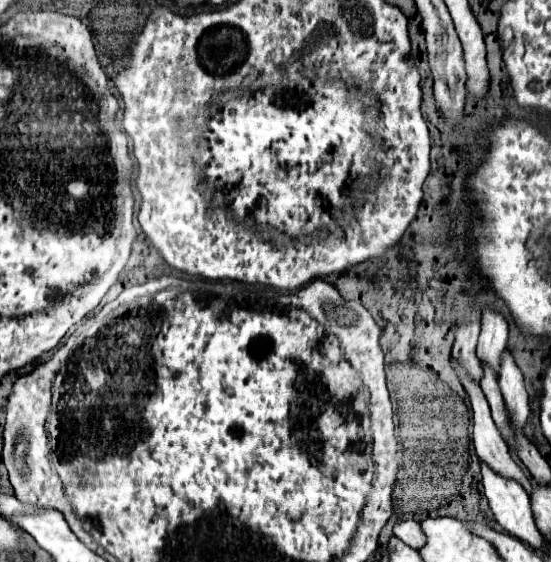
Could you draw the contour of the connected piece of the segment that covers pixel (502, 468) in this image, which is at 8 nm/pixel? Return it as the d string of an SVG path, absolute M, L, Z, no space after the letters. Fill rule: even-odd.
M452 361L452 367L454 367L454 371L456 371L456 375L458 375L458 379L462 381L462 385L464 385L464 389L468 391L468 395L470 395L470 401L472 401L472 409L474 409L474 417L472 417L472 421L474 421L474 447L476 447L476 455L480 457L480 461L484 461L494 473L498 473L498 475L502 475L502 477L508 477L508 479L514 479L514 481L518 481L522 487L524 487L524 491L530 495L534 489L532 489L532 479L530 477L526 477L524 475L524 471L522 471L522 467L520 465L516 465L514 461L512 461L512 457L510 457L510 449L508 449L508 445L506 445L506 441L502 439L502 435L500 435L500 431L498 431L498 427L496 427L496 423L492 421L492 417L490 417L490 407L488 407L488 401L486 401L486 397L484 397L484 393L482 393L482 389L480 389L480 385L476 385L474 381L470 381L468 379L468 373L464 373L464 367L460 367L460 365L456 365L454 361Z

